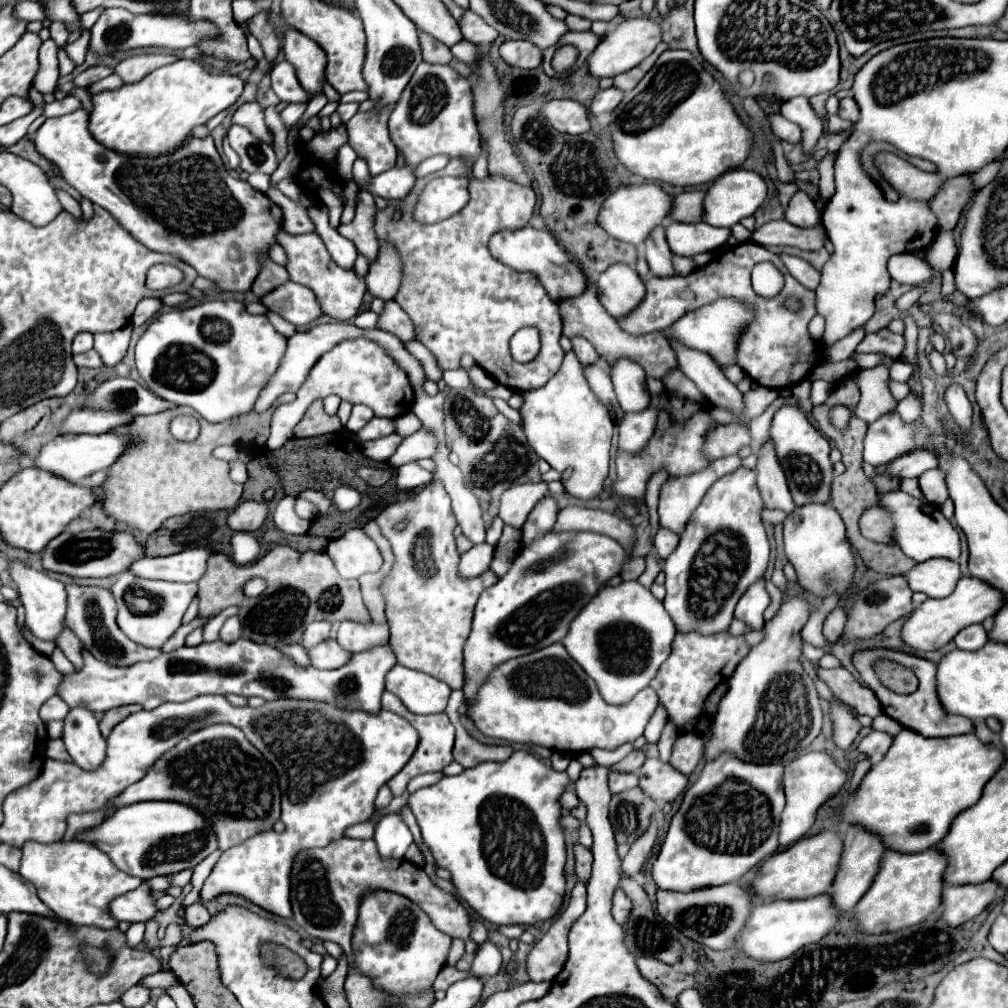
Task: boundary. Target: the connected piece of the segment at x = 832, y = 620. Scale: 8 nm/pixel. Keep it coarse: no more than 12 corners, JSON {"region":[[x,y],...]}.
{"region":[[840,602],[823,624],[823,634],[834,643],[842,636],[846,620]]}

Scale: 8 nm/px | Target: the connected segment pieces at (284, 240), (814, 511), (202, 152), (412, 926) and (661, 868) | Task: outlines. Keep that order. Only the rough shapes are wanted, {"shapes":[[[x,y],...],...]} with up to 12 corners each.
{"shapes":[[[280,230],[290,280],[316,294],[322,314],[350,320],[364,278],[332,262],[316,232]],[[798,506],[784,548],[802,588],[844,594],[852,546],[834,506]],[[84,108],[36,150],[146,248],[248,292],[282,210],[210,134],[142,158]],[[388,890],[360,900],[354,966],[380,990],[424,994],[450,936]],[[708,760],[652,866],[688,892],[778,850],[780,764]]]}

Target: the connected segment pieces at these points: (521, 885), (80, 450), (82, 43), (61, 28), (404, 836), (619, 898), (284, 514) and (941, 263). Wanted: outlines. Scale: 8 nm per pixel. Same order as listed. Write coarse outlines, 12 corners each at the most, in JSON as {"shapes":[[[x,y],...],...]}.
{"shapes":[[[534,754],[410,794],[458,896],[532,926],[564,900],[558,798]],[[62,434],[34,468],[80,482],[110,468],[136,438]],[[84,30],[76,42],[68,44],[68,52],[76,64],[84,62],[90,30]],[[64,22],[50,24],[50,38],[66,46],[68,30]],[[388,812],[374,834],[380,856],[404,858],[412,832]],[[618,888],[612,898],[612,916],[624,924],[630,908],[630,900]],[[284,496],[274,524],[286,534],[306,534],[310,520],[294,512],[294,496]],[[942,232],[926,250],[938,272],[954,264],[956,242],[952,232]]]}

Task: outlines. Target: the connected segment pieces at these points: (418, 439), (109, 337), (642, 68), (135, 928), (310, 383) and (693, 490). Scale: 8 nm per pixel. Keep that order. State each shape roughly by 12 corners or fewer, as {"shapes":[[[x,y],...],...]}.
{"shapes":[[[422,430],[390,456],[394,468],[430,458],[436,442]],[[132,326],[94,336],[94,350],[116,366],[128,350]],[[662,42],[640,66],[614,78],[622,92],[634,90],[668,46]],[[132,924],[126,932],[126,946],[136,948],[144,936],[144,924]],[[346,340],[320,356],[294,402],[274,410],[276,450],[318,398],[336,394],[398,418],[414,402],[378,344]],[[740,456],[668,478],[660,488],[660,526],[680,534],[706,490],[740,466]]]}

